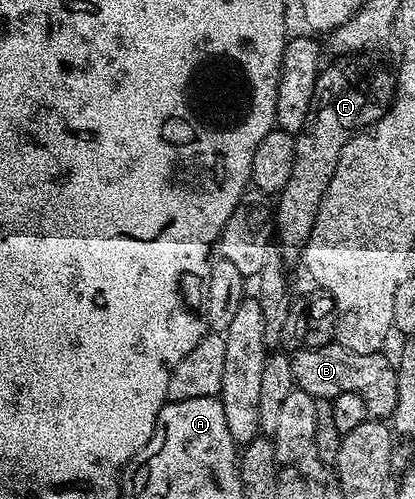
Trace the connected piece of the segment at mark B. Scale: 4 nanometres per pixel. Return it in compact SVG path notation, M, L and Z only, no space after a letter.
M338 343L325 347L306 347L298 350L291 357L293 379L301 391L313 395L316 399L330 399L345 391L353 391L365 399L368 414L375 419L391 419L397 407L398 375L396 366L382 352L369 355L357 355Z

